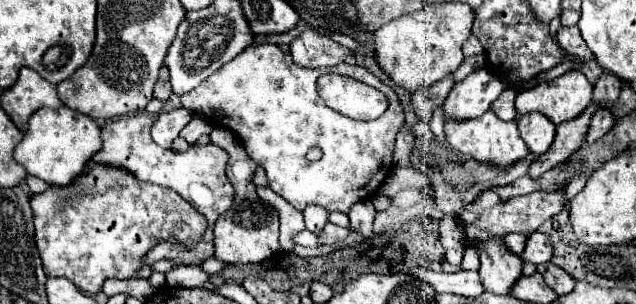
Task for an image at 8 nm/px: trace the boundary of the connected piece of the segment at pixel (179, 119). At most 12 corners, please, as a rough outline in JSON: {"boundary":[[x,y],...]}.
{"boundary":[[184,108],[164,112],[152,126],[152,138],[172,148],[172,140],[192,120]]}

